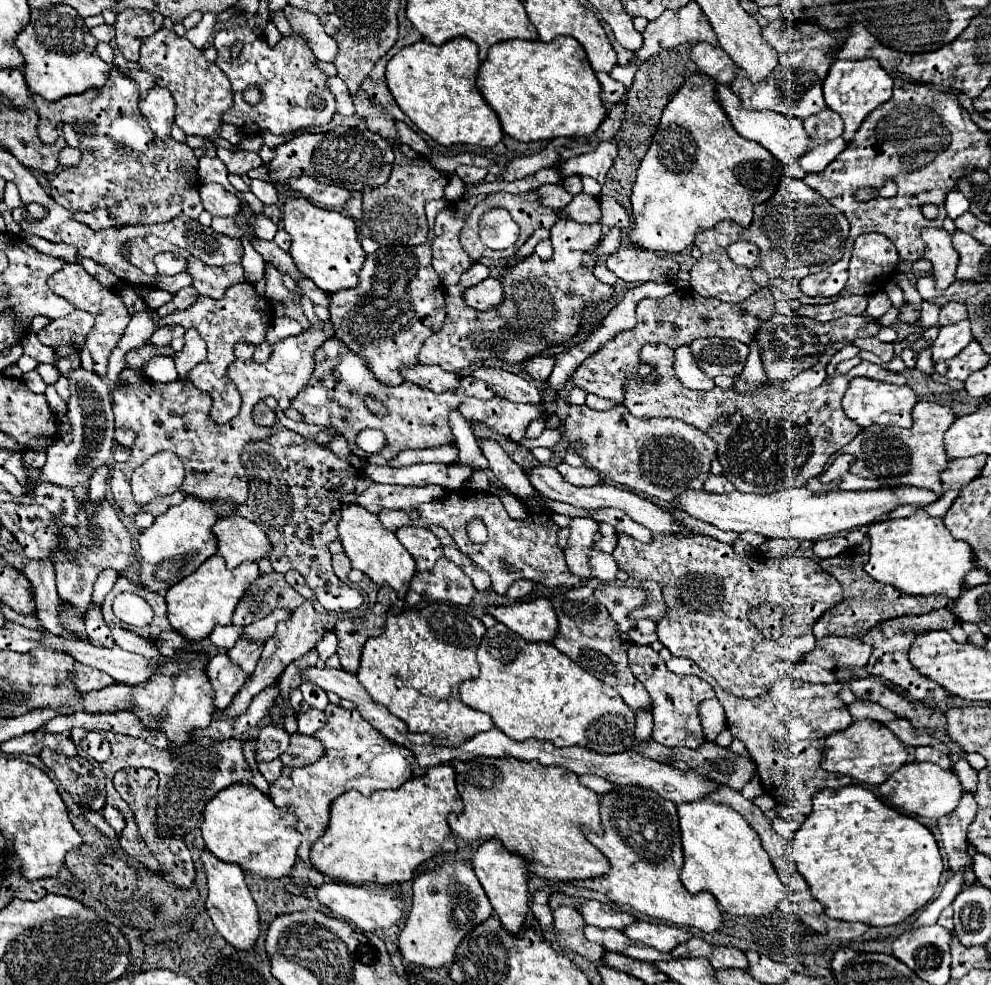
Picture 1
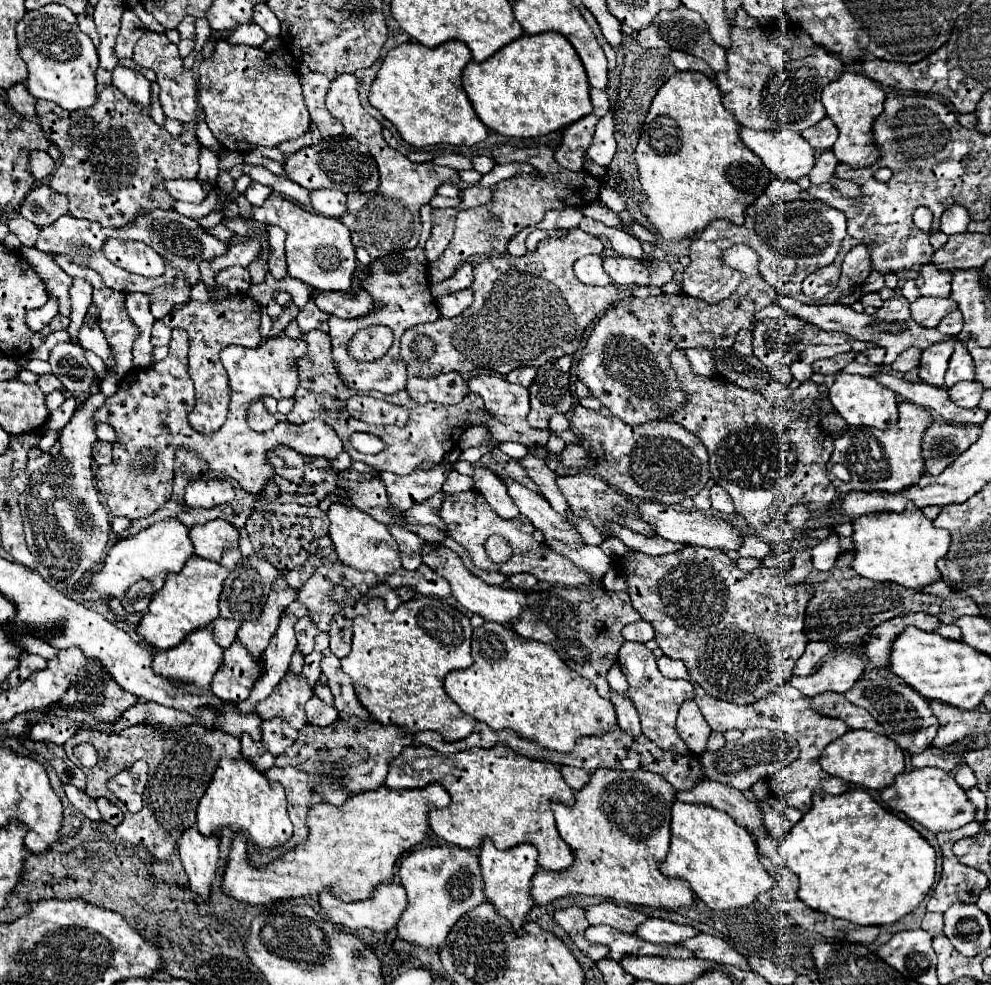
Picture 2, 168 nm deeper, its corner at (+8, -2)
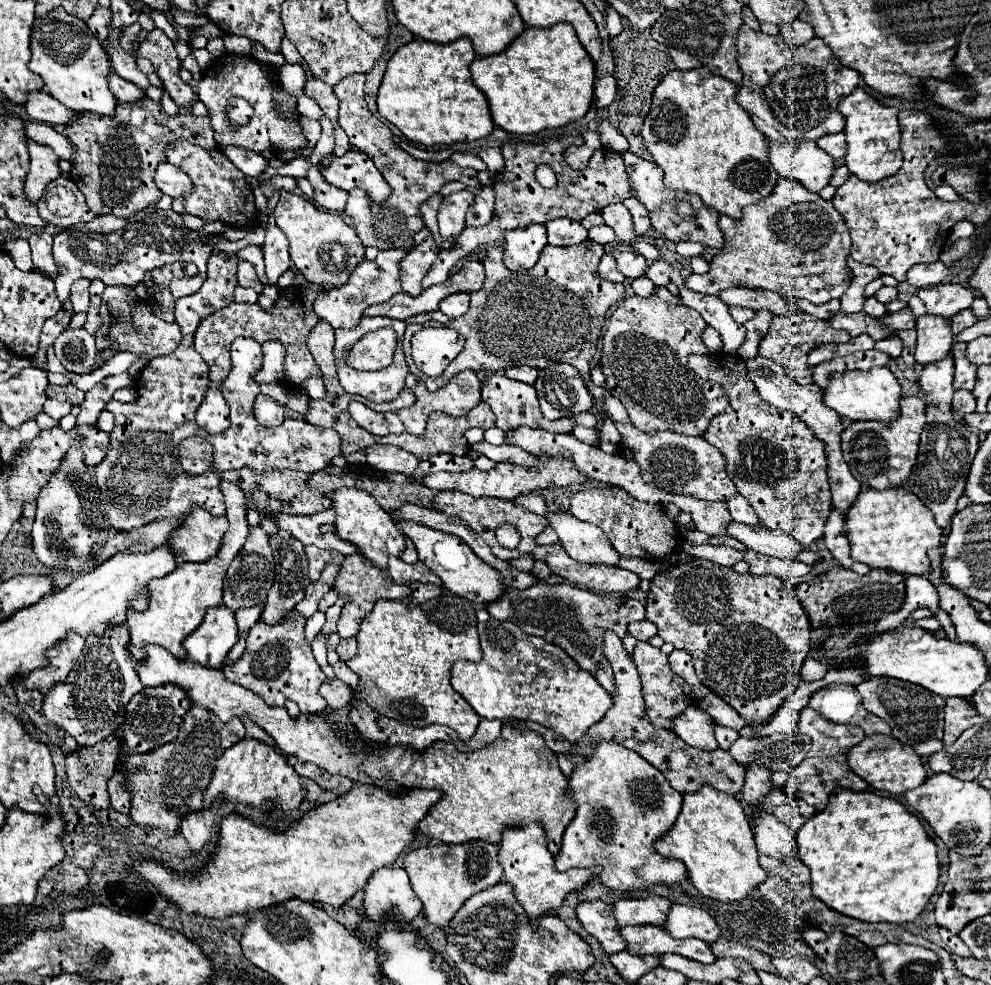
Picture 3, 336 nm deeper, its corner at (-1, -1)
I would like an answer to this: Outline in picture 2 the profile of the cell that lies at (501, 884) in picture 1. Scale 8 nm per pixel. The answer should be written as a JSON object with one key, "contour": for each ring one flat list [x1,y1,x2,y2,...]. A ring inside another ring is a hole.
{"contour":[[485,838,481,850,479,850,479,862,481,862,481,874,485,882,485,896,487,900,499,910,503,918,509,918,515,932,523,930,525,916,535,906,531,898,531,878,537,872,537,848,533,844,517,844,507,850,497,850,489,838]]}

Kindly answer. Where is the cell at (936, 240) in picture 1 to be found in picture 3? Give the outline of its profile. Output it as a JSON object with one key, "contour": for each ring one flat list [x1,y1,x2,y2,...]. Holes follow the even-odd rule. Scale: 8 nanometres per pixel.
{"contour":[[938,283,918,291,918,297,924,301,926,311,942,317,952,317,954,313,968,309,974,293,972,289,956,283]]}

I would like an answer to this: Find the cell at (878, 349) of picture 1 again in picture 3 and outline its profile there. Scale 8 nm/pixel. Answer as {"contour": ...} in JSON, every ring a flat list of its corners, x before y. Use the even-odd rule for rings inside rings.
{"contour":[[900,337,882,339,882,341,878,341,878,343,874,345,874,349,884,351,884,353,888,353,892,359,896,359,896,357,900,357,900,353,902,353,902,339,900,339]]}

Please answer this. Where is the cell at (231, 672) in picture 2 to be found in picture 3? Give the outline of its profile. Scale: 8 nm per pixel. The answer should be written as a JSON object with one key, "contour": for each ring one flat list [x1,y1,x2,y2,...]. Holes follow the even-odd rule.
{"contour":[[288,613,278,625,256,623,246,637,244,655,234,661,234,665,226,665,226,669,222,669,224,677,250,689,270,707,282,707,286,701,294,701,304,715,322,713,326,709,326,701,318,689,326,681,326,675,314,661,310,645,304,641,304,625,306,619,296,613]]}

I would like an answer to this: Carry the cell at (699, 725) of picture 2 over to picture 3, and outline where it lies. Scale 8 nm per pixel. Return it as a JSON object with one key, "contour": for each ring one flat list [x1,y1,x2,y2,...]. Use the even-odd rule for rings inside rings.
{"contour":[[690,705,686,713,678,715,678,719,674,721,674,733,688,745,704,751,718,749,718,743,714,739,714,727,716,723,712,721,712,717,698,705]]}

